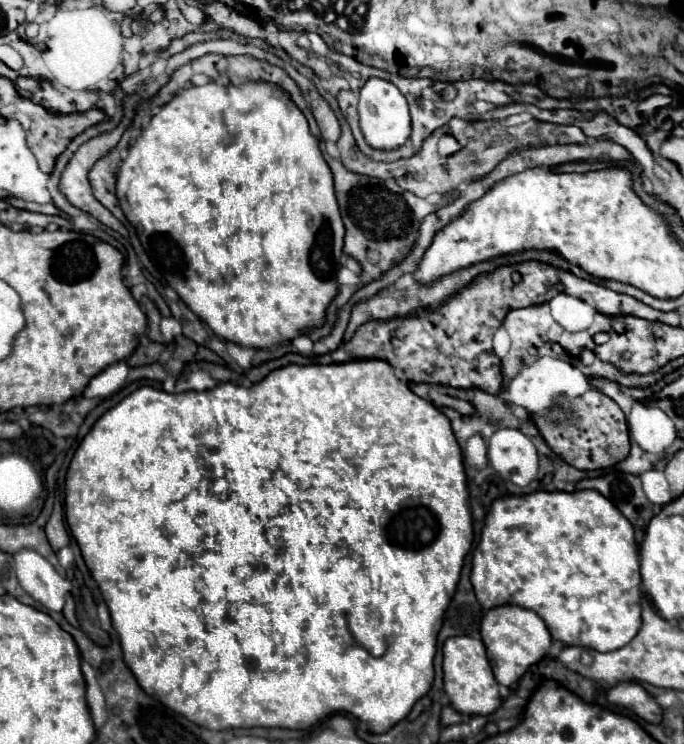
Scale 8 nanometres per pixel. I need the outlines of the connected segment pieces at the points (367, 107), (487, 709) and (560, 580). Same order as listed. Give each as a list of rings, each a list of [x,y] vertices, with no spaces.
[[[369,78],[359,94],[359,126],[367,144],[375,150],[401,148],[411,136],[411,116],[405,96],[387,80]]]
[[[455,636],[447,638],[443,646],[443,684],[445,692],[453,704],[453,708],[461,714],[475,714],[475,716],[489,716],[501,704],[499,698],[499,684],[489,668],[489,660],[485,656],[485,646],[481,640],[471,636]]]
[[[533,492],[527,496],[507,496],[507,498],[495,500],[491,506],[491,512],[485,518],[481,542],[473,552],[471,584],[473,584],[479,604],[485,610],[491,610],[497,606],[507,606],[507,604],[519,606],[525,610],[533,610],[545,620],[551,636],[567,646],[591,648],[597,652],[611,652],[611,650],[617,650],[617,648],[623,648],[625,644],[629,644],[641,628],[641,604],[639,604],[641,602],[641,574],[639,574],[639,552],[637,552],[637,544],[635,544],[635,536],[633,536],[633,526],[599,492],[573,492],[573,494]]]

